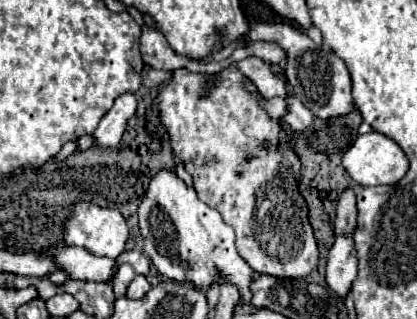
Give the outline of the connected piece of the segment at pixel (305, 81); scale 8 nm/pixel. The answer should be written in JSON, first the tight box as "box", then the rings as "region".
{"box":[253,24,353,120],"region":[[[253,24],[253,42],[265,40],[279,44],[287,54],[285,74],[291,86],[295,88],[301,102],[319,118],[327,120],[331,116],[339,116],[351,112],[353,98],[351,98],[351,76],[347,72],[345,62],[331,50],[317,46],[303,30],[291,24]]]}

